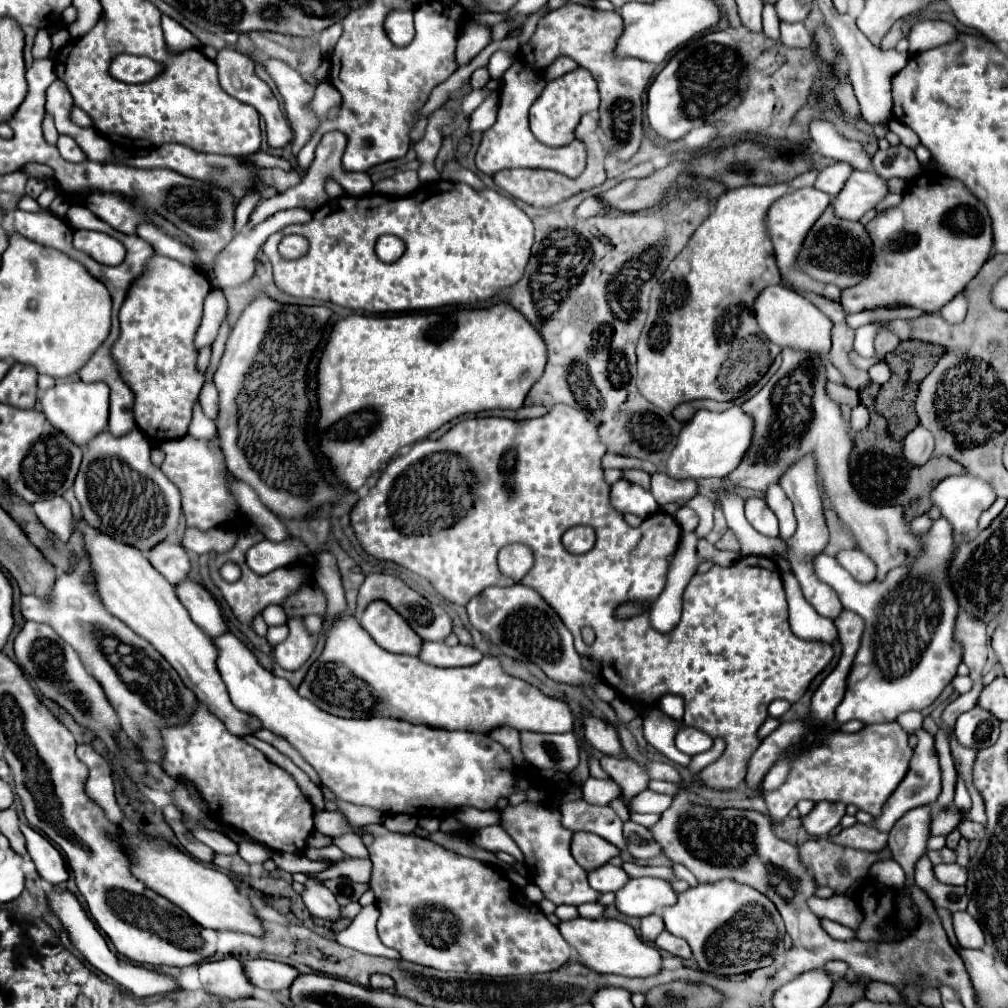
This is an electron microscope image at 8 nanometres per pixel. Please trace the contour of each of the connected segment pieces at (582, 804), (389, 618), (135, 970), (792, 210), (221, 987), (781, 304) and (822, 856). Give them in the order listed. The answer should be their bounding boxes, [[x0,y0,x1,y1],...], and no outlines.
[[559,800,627,852],[361,602,421,654],[47,890,183,998],[767,188,841,302],[199,958,255,1000],[755,284,843,384],[799,838,893,894]]

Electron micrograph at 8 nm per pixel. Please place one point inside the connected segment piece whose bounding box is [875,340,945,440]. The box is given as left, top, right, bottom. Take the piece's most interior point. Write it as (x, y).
(912, 360)

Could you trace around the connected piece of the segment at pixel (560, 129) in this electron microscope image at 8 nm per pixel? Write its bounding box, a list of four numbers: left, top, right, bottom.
[529,68,599,146]

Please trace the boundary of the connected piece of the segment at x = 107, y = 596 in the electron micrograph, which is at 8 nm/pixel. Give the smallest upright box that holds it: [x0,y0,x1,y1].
[75,522,261,736]

